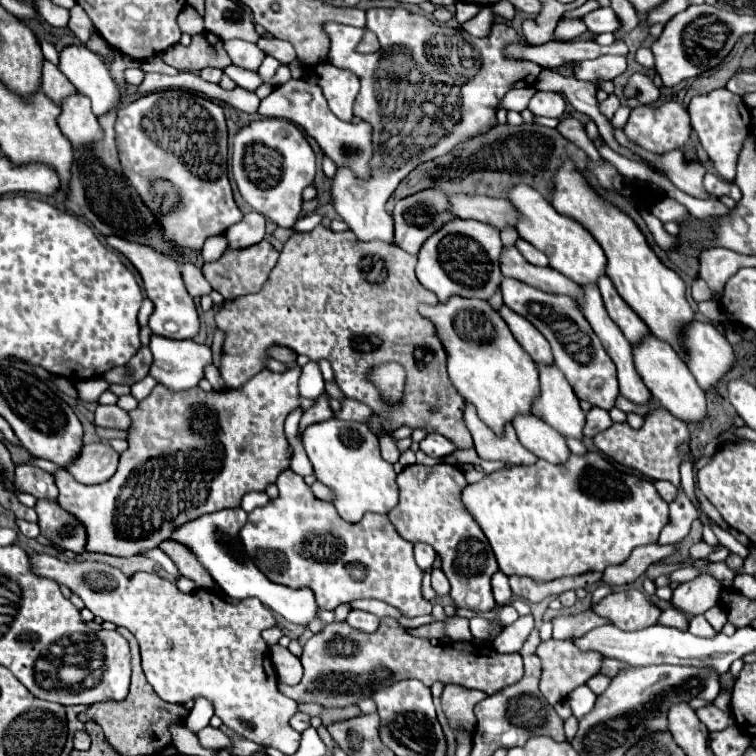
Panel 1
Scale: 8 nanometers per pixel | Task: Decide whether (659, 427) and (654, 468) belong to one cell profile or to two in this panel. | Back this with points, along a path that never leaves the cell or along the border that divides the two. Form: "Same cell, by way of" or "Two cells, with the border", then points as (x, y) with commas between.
Same cell, by way of (653, 447)

